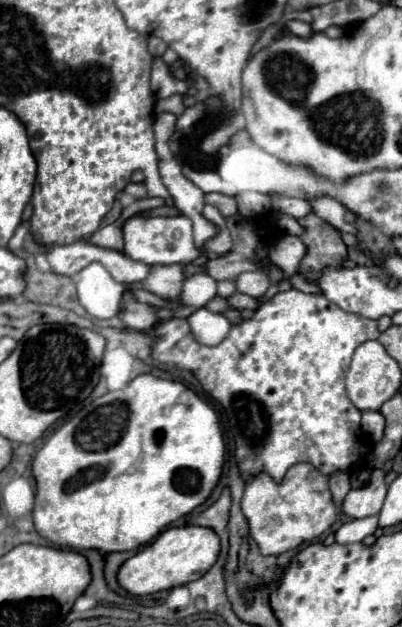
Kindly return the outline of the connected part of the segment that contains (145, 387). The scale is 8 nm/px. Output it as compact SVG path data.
M138 375L124 389L110 391L110 393L98 397L96 401L92 401L80 413L76 413L70 421L66 421L60 429L56 429L48 437L44 447L36 453L36 459L32 465L32 473L34 473L36 483L38 483L36 501L34 501L34 525L36 525L36 531L42 537L46 537L48 541L52 541L56 547L96 549L100 553L134 551L134 549L154 541L166 525L170 525L172 521L188 515L192 509L202 505L210 497L214 487L218 485L220 475L222 475L222 467L224 467L224 437L220 431L220 421L218 421L216 411L206 401L202 401L192 389L188 389L184 383L160 379L154 375Z

